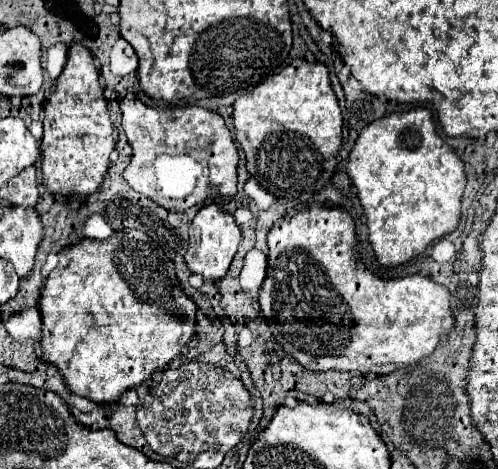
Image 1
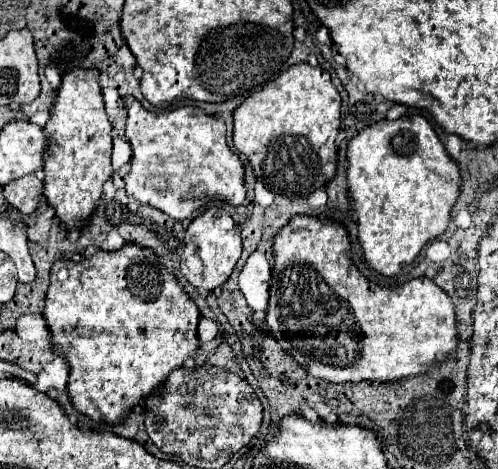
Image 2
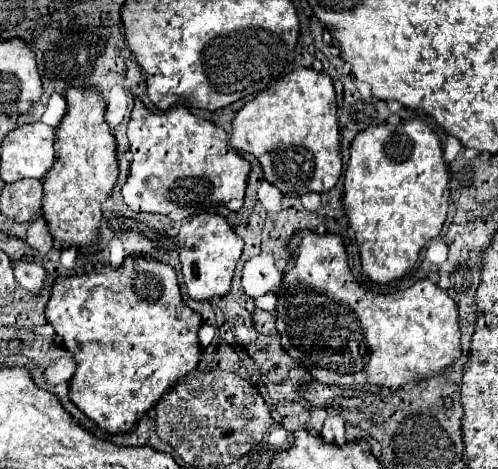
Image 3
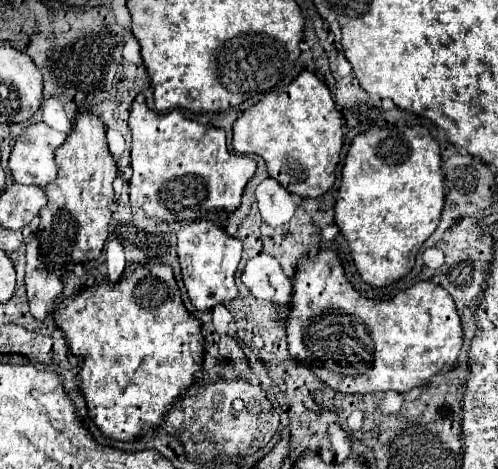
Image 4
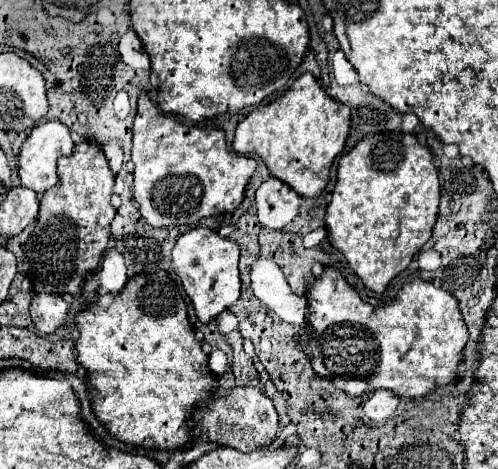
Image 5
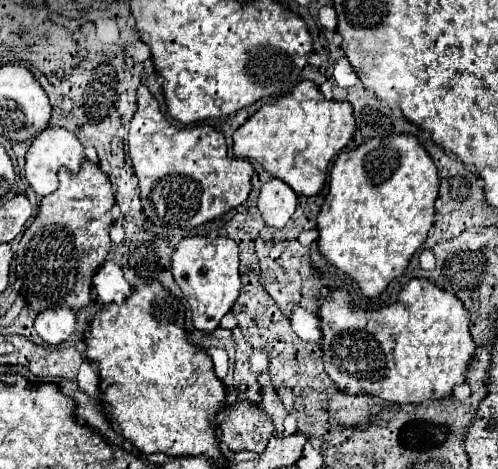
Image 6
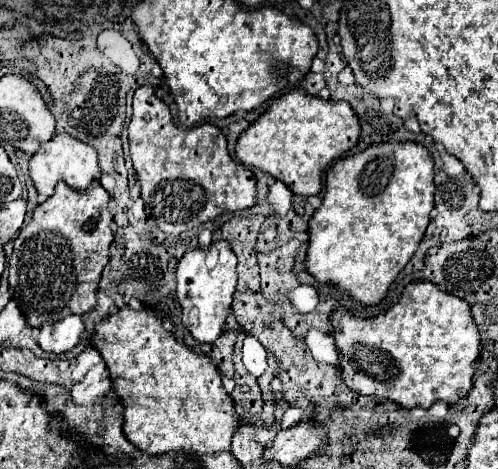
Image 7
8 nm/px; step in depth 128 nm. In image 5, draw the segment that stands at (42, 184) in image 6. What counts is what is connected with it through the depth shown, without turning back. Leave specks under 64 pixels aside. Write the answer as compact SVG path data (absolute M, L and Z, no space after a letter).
M42 122L32 128L30 136L24 140L18 156L18 176L22 186L32 188L34 192L42 194L56 184L56 160L60 156L70 156L74 148L74 140L70 130L62 122Z

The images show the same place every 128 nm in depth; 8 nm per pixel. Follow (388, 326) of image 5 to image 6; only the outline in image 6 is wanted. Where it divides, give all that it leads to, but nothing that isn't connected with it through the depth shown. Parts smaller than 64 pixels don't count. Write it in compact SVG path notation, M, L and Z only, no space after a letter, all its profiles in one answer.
M416 278L416 280L410 280L398 294L398 302L396 304L390 304L386 308L380 308L380 310L364 310L364 308L358 308L350 294L346 290L340 290L340 288L334 288L330 290L328 296L320 298L320 312L318 312L318 318L320 318L320 328L322 328L322 360L324 360L324 372L332 378L332 382L346 394L372 394L372 396L378 396L382 400L388 400L388 402L394 402L394 404L418 404L422 400L438 400L438 398L444 398L444 396L450 396L452 394L452 388L456 384L462 384L464 382L464 372L466 372L466 366L476 350L474 346L474 340L470 336L470 316L468 316L468 310L464 308L464 304L450 292L446 290L440 290L438 286L434 286L432 282L424 280L424 278Z

